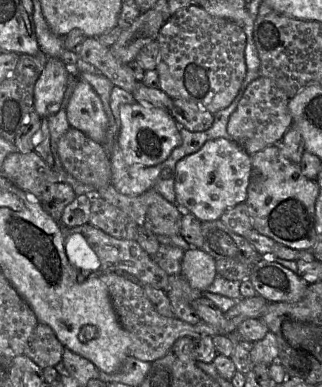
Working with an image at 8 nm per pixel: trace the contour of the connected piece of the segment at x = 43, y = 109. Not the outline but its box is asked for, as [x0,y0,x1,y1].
[34,58,70,117]

